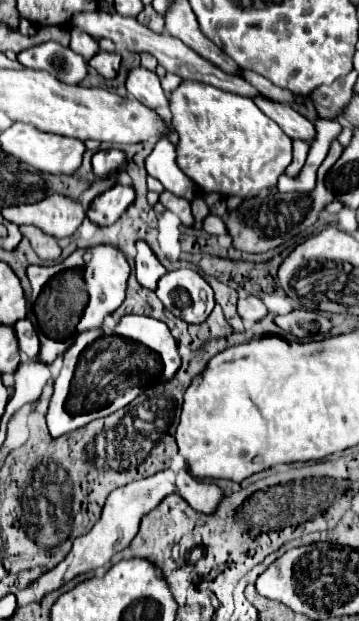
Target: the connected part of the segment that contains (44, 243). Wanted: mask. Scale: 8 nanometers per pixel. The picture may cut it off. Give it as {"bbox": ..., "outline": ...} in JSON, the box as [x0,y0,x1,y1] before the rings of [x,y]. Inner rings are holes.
{"bbox":[20,226,60,260],"outline":[[[20,226],[20,232],[22,232],[22,236],[26,236],[30,240],[32,248],[40,260],[56,260],[60,256],[60,246],[58,246],[56,238],[44,234],[36,226]]]}

